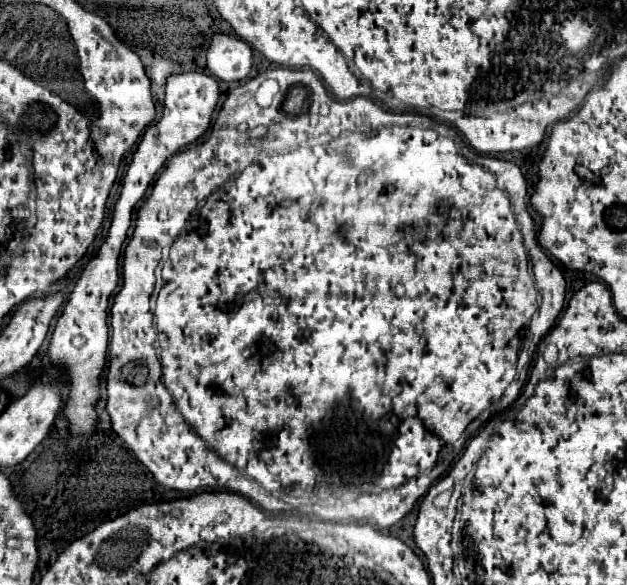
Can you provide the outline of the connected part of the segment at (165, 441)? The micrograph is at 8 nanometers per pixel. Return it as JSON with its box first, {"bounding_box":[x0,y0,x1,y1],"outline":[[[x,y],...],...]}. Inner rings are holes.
{"bounding_box":[106,66,566,528],"outline":[[[279,66],[279,67],[276,67],[276,68],[274,68],[274,69],[271,69],[271,70],[266,70],[266,71],[264,71],[264,72],[262,72],[262,73],[260,73],[260,74],[258,74],[258,75],[257,75],[257,76],[256,76],[256,77],[254,77],[254,78],[252,78],[252,79],[250,79],[250,80],[248,80],[248,82],[244,82],[244,84],[242,84],[242,86],[240,86],[240,88],[236,88],[236,90],[232,90],[232,92],[230,92],[230,96],[228,96],[228,100],[226,100],[226,104],[224,104],[224,108],[222,108],[222,110],[220,110],[220,116],[218,116],[218,120],[216,120],[216,124],[214,124],[214,128],[212,128],[212,132],[210,132],[210,136],[208,136],[208,140],[206,140],[206,142],[202,142],[202,144],[196,144],[196,146],[192,146],[192,148],[188,148],[188,150],[182,150],[182,152],[178,152],[178,154],[174,154],[174,156],[172,156],[172,160],[170,160],[170,164],[168,164],[168,166],[166,166],[166,170],[164,170],[164,172],[162,172],[162,174],[160,174],[160,178],[158,178],[158,180],[156,180],[156,184],[154,184],[154,188],[152,188],[152,194],[150,194],[150,198],[148,198],[148,200],[146,200],[146,204],[144,204],[144,206],[142,206],[142,208],[140,208],[140,212],[138,212],[138,220],[136,220],[136,228],[134,228],[134,236],[132,236],[132,240],[130,240],[130,242],[128,242],[128,246],[126,246],[126,254],[124,254],[124,268],[122,268],[122,278],[124,278],[124,286],[122,286],[122,290],[120,290],[120,292],[118,292],[118,294],[116,294],[116,298],[114,298],[114,306],[112,306],[112,310],[110,310],[110,326],[112,326],[112,330],[114,330],[114,334],[112,334],[112,340],[110,340],[110,346],[108,346],[108,376],[106,376],[106,390],[108,390],[108,406],[106,406],[106,410],[108,410],[108,414],[110,414],[110,420],[112,420],[112,428],[114,428],[114,432],[116,432],[116,434],[118,434],[118,436],[120,436],[120,438],[122,438],[122,440],[124,440],[124,442],[126,442],[126,444],[128,444],[128,448],[130,448],[130,450],[132,450],[132,452],[134,452],[134,454],[136,454],[136,458],[138,458],[138,460],[140,460],[140,462],[142,462],[142,464],[144,464],[144,466],[146,466],[146,468],[148,468],[148,470],[150,470],[150,472],[152,472],[152,476],[154,476],[154,478],[156,478],[156,482],[158,482],[158,484],[162,484],[162,486],[164,486],[164,488],[168,488],[168,490],[178,490],[178,492],[202,492],[202,490],[230,490],[230,492],[236,492],[236,494],[242,494],[242,496],[246,496],[246,498],[248,498],[248,500],[252,500],[252,502],[256,502],[256,504],[258,504],[258,506],[260,506],[260,508],[262,508],[262,510],[266,510],[266,512],[300,512],[300,514],[314,514],[314,516],[318,516],[318,518],[320,518],[320,520],[330,520],[330,522],[348,522],[348,520],[350,520],[350,518],[352,518],[352,520],[358,520],[358,522],[360,522],[360,520],[366,520],[366,522],[372,522],[372,524],[374,524],[374,526],[376,526],[376,528],[390,528],[390,526],[392,526],[392,524],[396,524],[396,522],[398,522],[398,520],[400,520],[400,518],[404,518],[404,516],[406,516],[406,514],[408,514],[408,512],[410,512],[410,510],[412,510],[412,506],[414,506],[414,504],[416,504],[416,502],[418,502],[418,498],[420,498],[420,496],[424,496],[424,494],[426,494],[426,492],[428,492],[428,488],[430,488],[430,486],[432,486],[432,484],[434,484],[434,482],[436,482],[436,480],[438,480],[438,478],[440,478],[440,476],[442,476],[442,474],[444,474],[444,472],[446,472],[446,468],[442,468],[442,466],[438,466],[438,462],[442,462],[442,458],[448,458],[448,454],[450,454],[450,450],[452,450],[452,444],[454,444],[454,442],[456,442],[456,441],[457,441],[457,440],[459,440],[459,439],[460,439],[460,437],[461,437],[461,436],[462,436],[462,435],[463,435],[463,434],[464,434],[464,432],[465,432],[465,430],[466,430],[466,428],[467,428],[467,427],[468,427],[468,425],[469,425],[469,424],[470,424],[470,423],[471,423],[471,422],[472,422],[472,421],[474,421],[474,420],[475,420],[475,419],[476,419],[476,418],[478,418],[478,417],[479,417],[479,416],[480,416],[480,415],[481,415],[481,414],[482,414],[482,413],[483,413],[483,412],[485,412],[485,411],[486,411],[486,410],[488,410],[488,409],[489,409],[489,407],[491,407],[491,406],[494,406],[494,405],[495,405],[495,409],[499,409],[499,410],[495,410],[495,414],[500,414],[500,412],[502,412],[502,410],[506,410],[506,408],[508,408],[508,406],[510,406],[510,404],[512,404],[512,402],[514,402],[514,400],[516,400],[516,399],[517,399],[517,398],[518,398],[518,396],[519,396],[519,395],[520,395],[520,392],[521,392],[521,391],[522,391],[522,388],[523,388],[523,387],[524,387],[524,384],[526,384],[526,382],[525,382],[525,381],[526,381],[526,380],[527,380],[527,378],[528,378],[528,377],[527,377],[527,376],[528,376],[528,374],[529,374],[529,369],[528,369],[528,367],[529,367],[529,366],[530,366],[530,363],[531,363],[531,360],[532,360],[532,359],[533,359],[533,355],[534,355],[534,353],[535,353],[535,351],[536,351],[536,349],[537,349],[537,346],[538,346],[538,345],[537,345],[537,344],[539,344],[539,342],[540,342],[540,341],[541,341],[541,340],[542,340],[542,338],[543,338],[543,337],[542,337],[542,336],[544,336],[544,334],[548,334],[548,330],[550,330],[550,328],[552,328],[552,324],[554,324],[554,322],[556,322],[556,316],[558,316],[558,314],[560,314],[560,310],[562,310],[562,306],[564,306],[564,292],[566,292],[566,282],[564,282],[564,276],[562,276],[562,272],[560,272],[560,270],[558,270],[558,268],[556,268],[556,264],[554,264],[554,262],[552,262],[552,260],[550,260],[550,258],[548,258],[548,256],[546,256],[546,254],[544,254],[544,252],[542,252],[542,248],[540,248],[540,246],[538,246],[538,242],[536,242],[536,234],[534,234],[534,220],[532,220],[532,216],[530,216],[530,214],[528,214],[528,202],[526,202],[526,196],[528,196],[528,184],[526,184],[526,180],[524,180],[524,176],[522,176],[522,172],[520,172],[520,168],[518,168],[518,166],[516,166],[516,164],[514,164],[514,163],[512,163],[512,162],[509,162],[509,161],[506,161],[506,160],[503,160],[503,159],[500,159],[500,158],[496,158],[496,157],[487,157],[487,158],[482,158],[482,156],[480,156],[480,154],[476,154],[476,152],[474,152],[474,150],[472,150],[472,148],[470,148],[470,146],[468,146],[468,144],[466,144],[466,142],[464,142],[464,138],[462,138],[462,136],[460,136],[460,134],[458,134],[458,132],[456,132],[456,130],[454,130],[454,128],[448,128],[448,126],[447,126],[447,125],[446,125],[446,124],[444,124],[444,123],[440,123],[440,122],[437,122],[437,121],[435,121],[435,120],[433,120],[433,119],[432,119],[432,118],[428,118],[428,116],[424,116],[424,115],[420,115],[420,114],[412,114],[412,113],[405,113],[405,114],[397,114],[397,113],[393,113],[393,112],[390,112],[390,111],[386,111],[386,110],[384,110],[384,109],[383,109],[383,108],[381,108],[381,107],[380,107],[380,106],[379,106],[379,105],[378,105],[378,104],[376,104],[376,103],[375,103],[375,102],[374,102],[374,101],[373,101],[373,100],[368,100],[368,98],[352,98],[352,100],[336,100],[336,98],[332,98],[332,96],[328,96],[328,90],[326,90],[326,88],[324,88],[324,86],[322,86],[322,84],[320,84],[320,80],[318,80],[318,76],[316,76],[316,74],[314,74],[314,72],[312,72],[312,70],[293,70],[293,69],[292,69],[292,68],[287,68],[287,67],[281,67],[281,66]],[[258,76],[266,76],[266,80],[268,80],[268,78],[276,78],[276,82],[278,82],[278,84],[280,84],[280,92],[278,92],[278,94],[276,94],[276,98],[274,98],[274,102],[272,102],[272,104],[270,104],[270,106],[268,106],[268,108],[262,108],[262,106],[260,106],[260,104],[258,104],[258,102],[256,102],[256,90],[258,90],[258,88],[260,88],[260,84],[262,84],[262,80],[258,80]],[[322,104],[326,104],[326,106],[328,106],[328,114],[326,114],[326,116],[322,116],[322,114],[320,114],[320,106],[322,106]],[[256,126],[264,126],[264,128],[266,128],[266,134],[264,134],[264,136],[258,136],[258,138],[254,138],[254,140],[252,140],[252,138],[250,138],[250,130],[254,130],[254,128],[256,128]],[[298,146],[308,146],[308,148],[314,148],[314,146],[324,146],[324,148],[326,148],[326,150],[298,150]]]}

